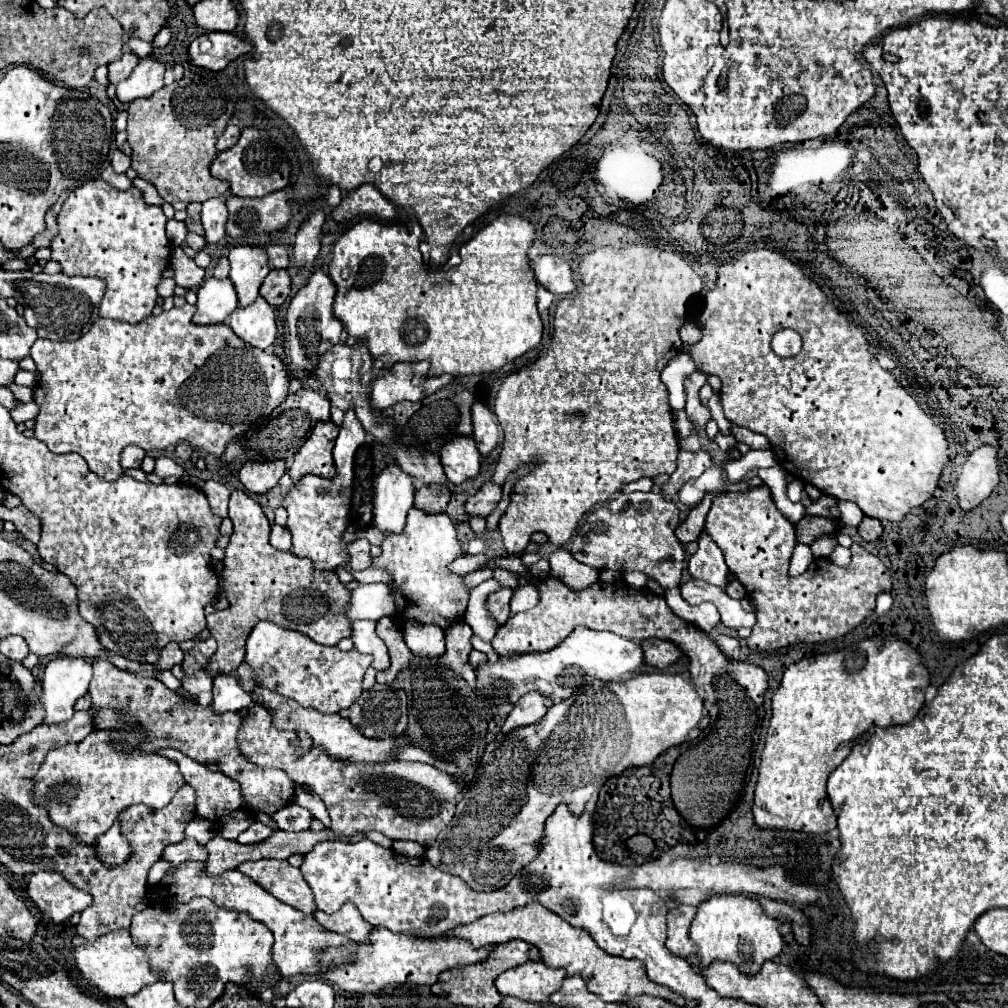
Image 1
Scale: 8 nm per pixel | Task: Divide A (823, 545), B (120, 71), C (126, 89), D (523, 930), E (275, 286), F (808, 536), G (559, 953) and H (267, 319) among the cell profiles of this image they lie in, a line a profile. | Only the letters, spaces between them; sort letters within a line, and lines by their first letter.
A
B
C
D G
E
F
H

